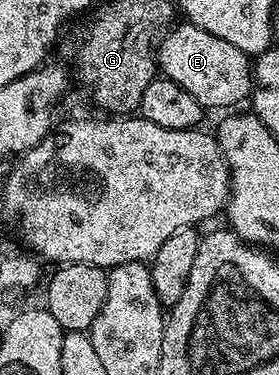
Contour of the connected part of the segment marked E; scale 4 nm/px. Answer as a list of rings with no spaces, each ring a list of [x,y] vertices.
[[[186,21],[172,26],[160,39],[157,67],[166,78],[177,81],[185,93],[193,93],[204,109],[235,109],[238,103],[246,104],[253,94],[253,63],[248,55],[237,45],[229,45],[229,41],[221,41],[221,37],[213,37],[213,33]]]

